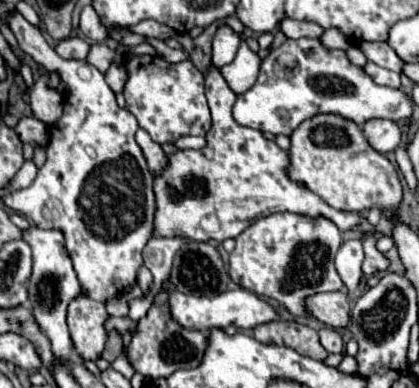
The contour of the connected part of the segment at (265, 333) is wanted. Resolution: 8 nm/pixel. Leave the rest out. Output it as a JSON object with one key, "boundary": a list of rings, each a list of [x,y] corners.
{"boundary":[[[277,320],[277,322],[259,324],[259,326],[255,326],[255,338],[263,344],[285,344],[285,346],[297,350],[299,354],[315,358],[315,360],[327,358],[327,350],[321,346],[317,332],[309,326],[293,322],[293,320],[289,320],[289,322]]]}

